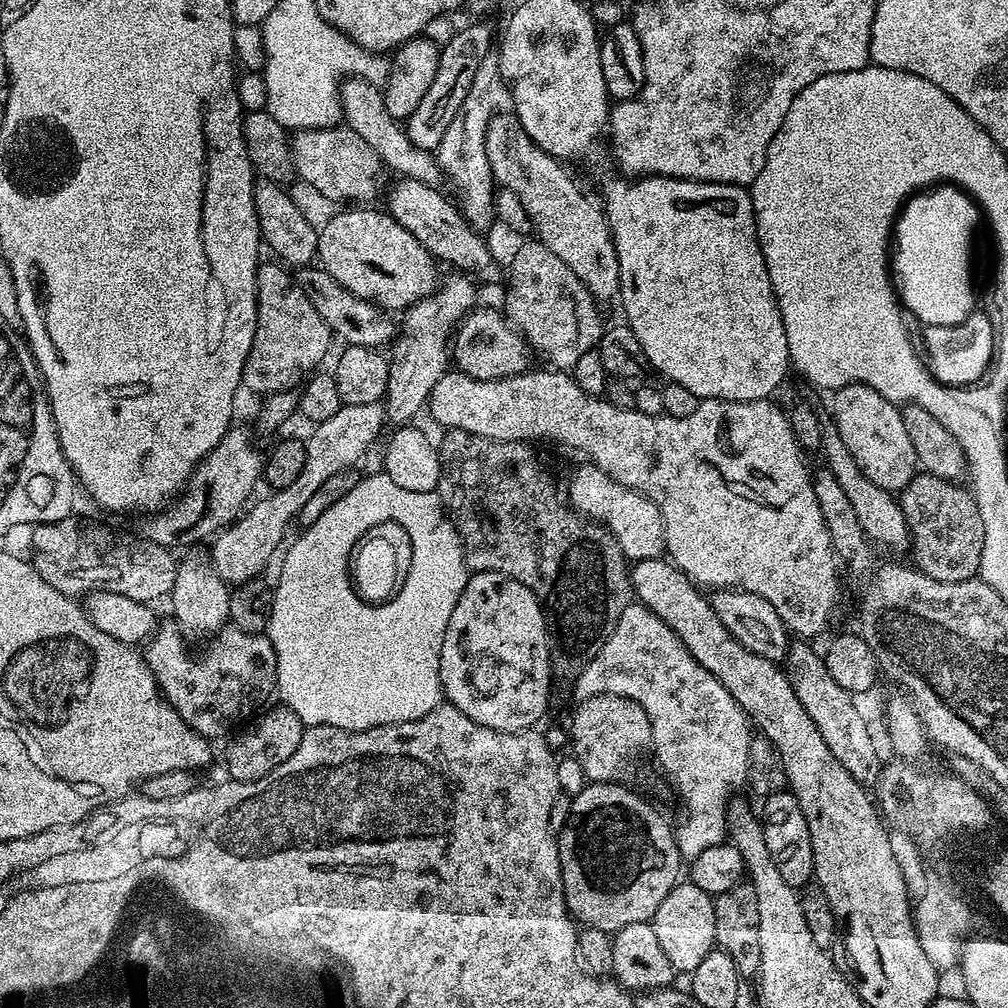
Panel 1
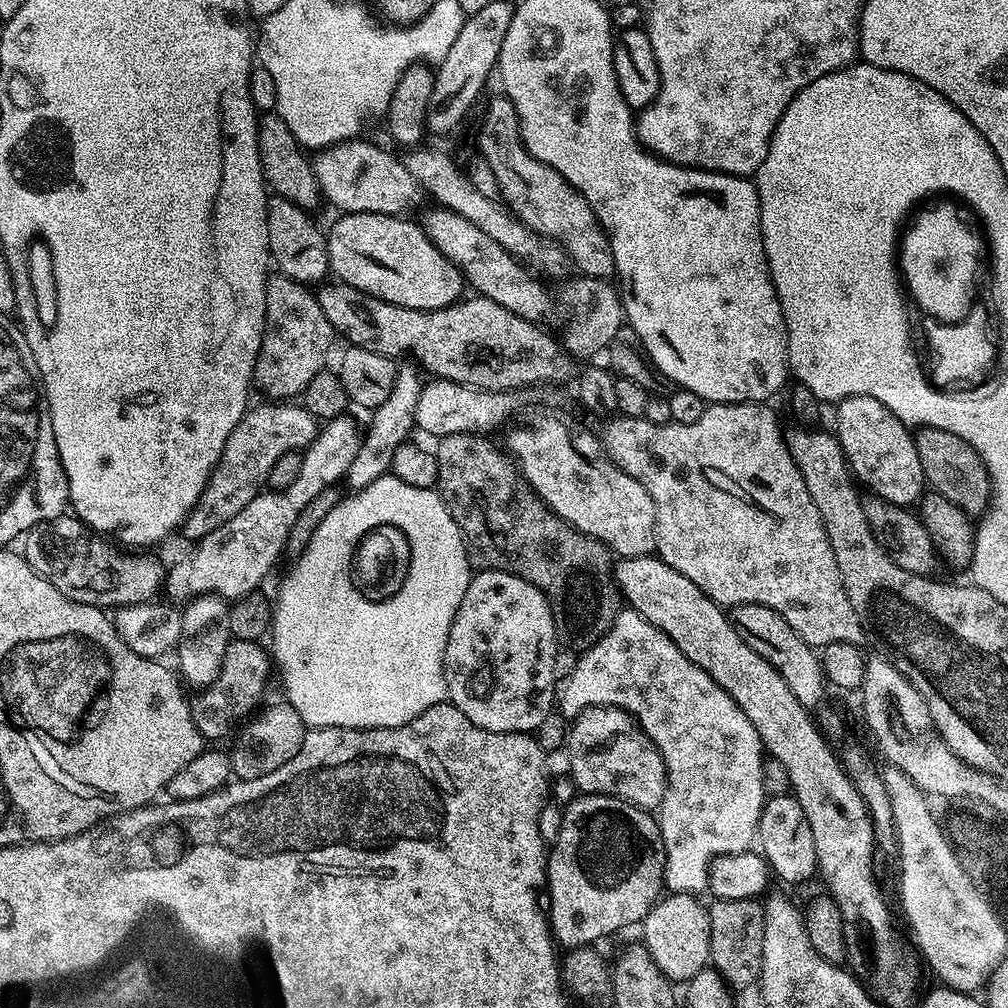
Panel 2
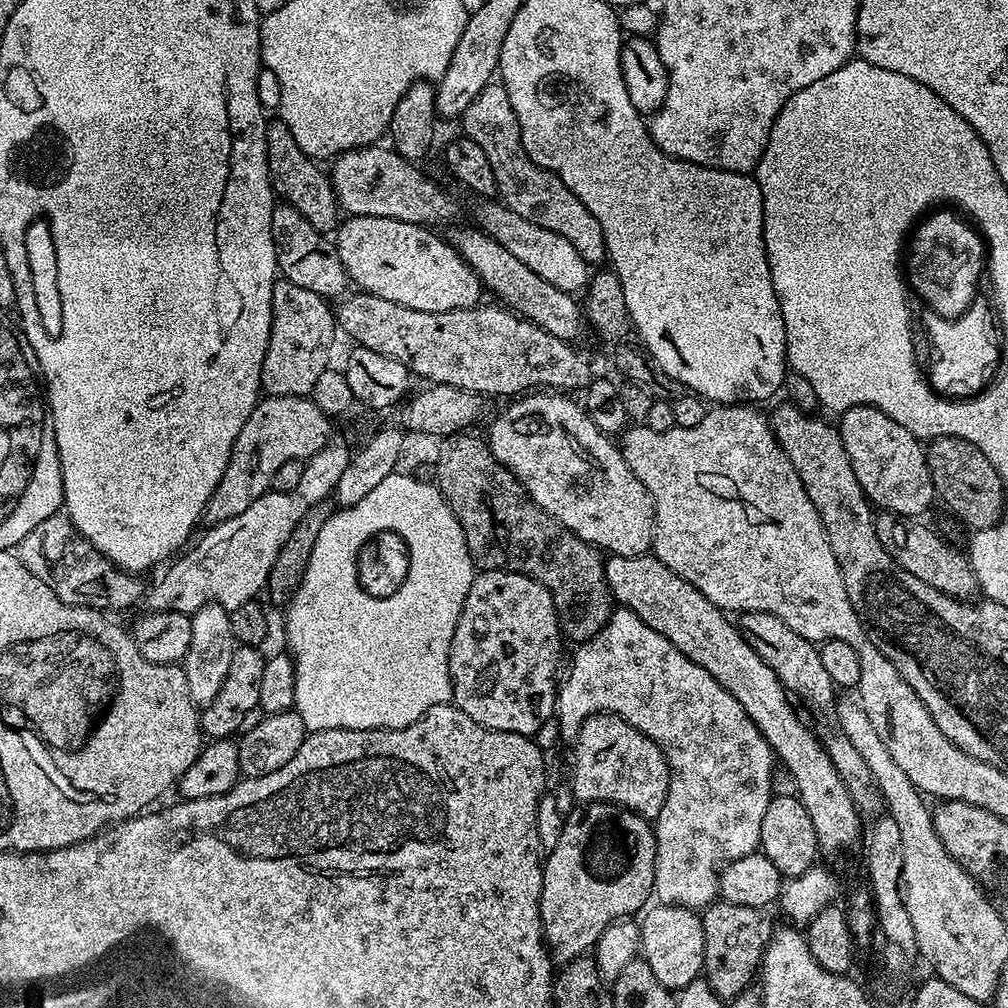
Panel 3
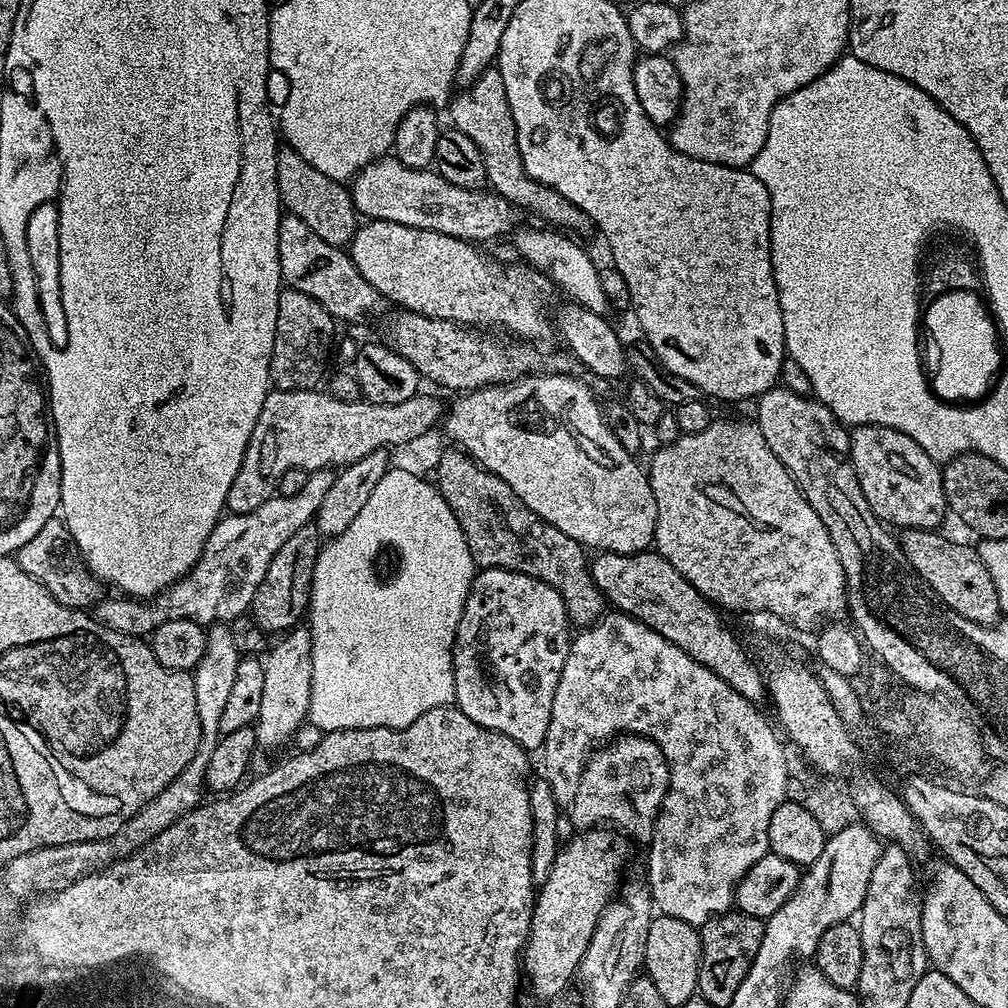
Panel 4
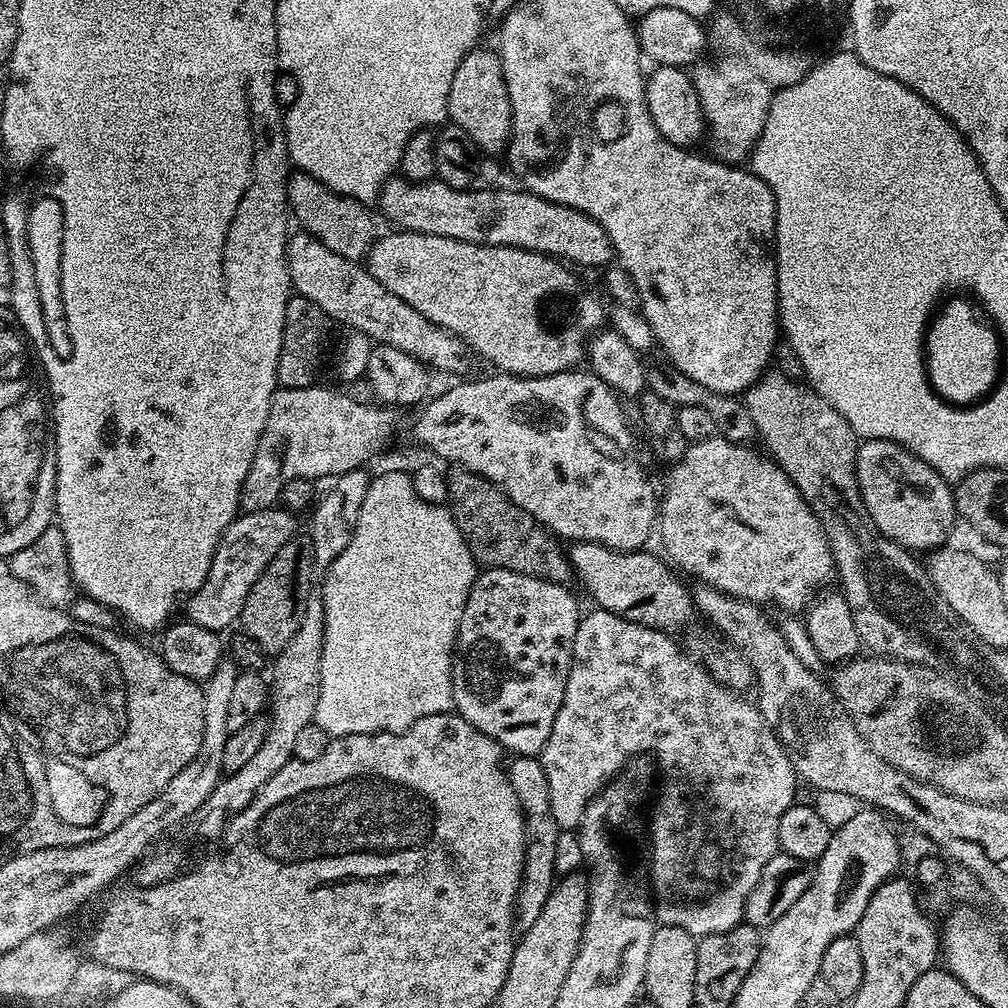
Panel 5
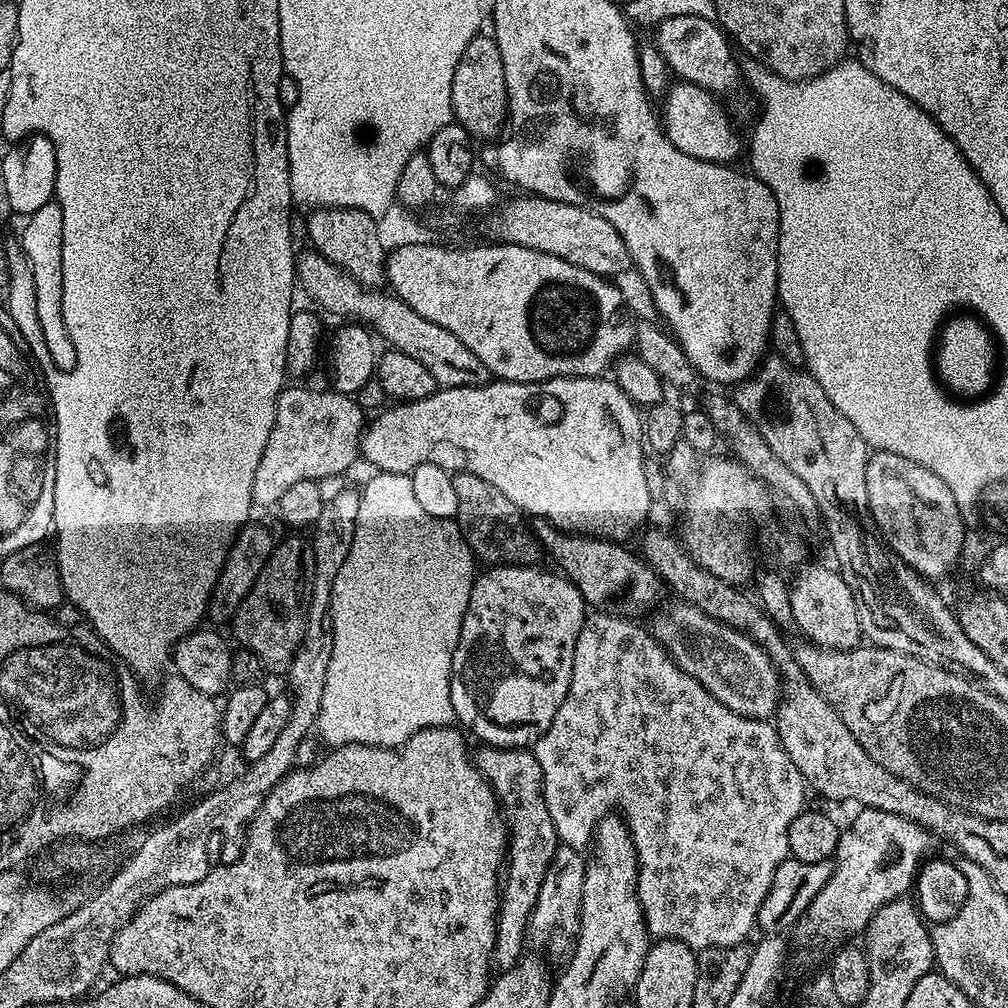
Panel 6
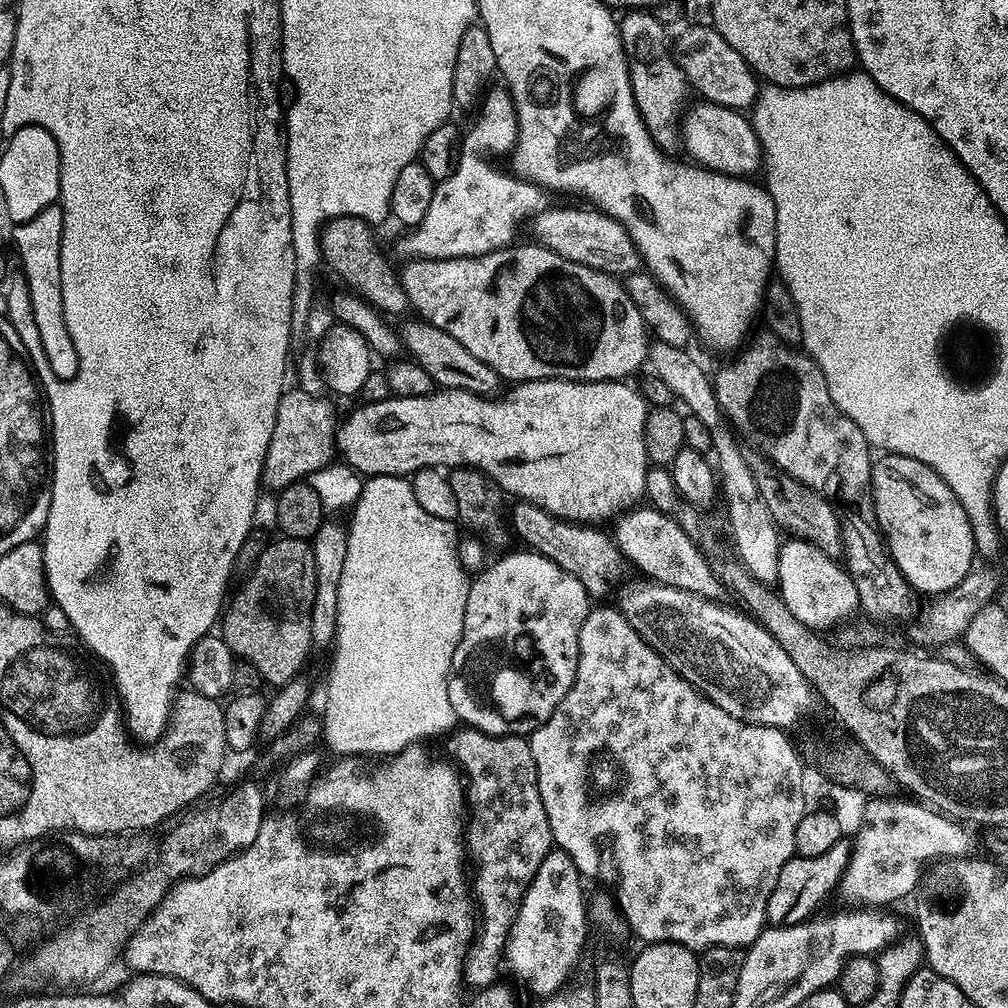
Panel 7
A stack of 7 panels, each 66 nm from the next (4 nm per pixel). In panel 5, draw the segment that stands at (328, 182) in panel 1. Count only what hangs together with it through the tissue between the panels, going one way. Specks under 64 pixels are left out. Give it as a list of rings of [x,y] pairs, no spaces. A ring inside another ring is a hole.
[[[389,178],[380,191],[380,208],[388,220],[393,220],[395,227],[422,234],[438,234],[471,244],[493,244],[503,248],[525,248],[531,252],[543,252],[546,256],[559,258],[569,265],[581,264],[584,268],[600,268],[611,265],[614,260],[612,243],[602,230],[602,226],[585,212],[568,208],[565,204],[555,204],[533,192],[519,190],[511,192],[508,188],[492,188],[489,192],[461,190],[446,186],[440,179],[433,178],[423,184],[414,184],[403,178]]]

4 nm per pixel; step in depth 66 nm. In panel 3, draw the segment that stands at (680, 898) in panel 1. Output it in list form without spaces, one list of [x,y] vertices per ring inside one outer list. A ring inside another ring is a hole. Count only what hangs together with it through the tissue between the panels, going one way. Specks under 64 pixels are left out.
[[[657,903],[647,909],[648,917],[640,924],[640,952],[654,970],[654,978],[670,990],[690,986],[701,979],[704,970],[704,922],[693,909],[680,904]]]

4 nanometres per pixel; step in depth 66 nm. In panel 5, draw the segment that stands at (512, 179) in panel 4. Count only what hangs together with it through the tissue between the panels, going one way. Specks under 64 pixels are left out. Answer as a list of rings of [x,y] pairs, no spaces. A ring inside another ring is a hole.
[[[475,48],[468,52],[451,82],[447,112],[448,120],[469,134],[481,153],[501,155],[507,149],[512,131],[512,107],[497,51]]]

